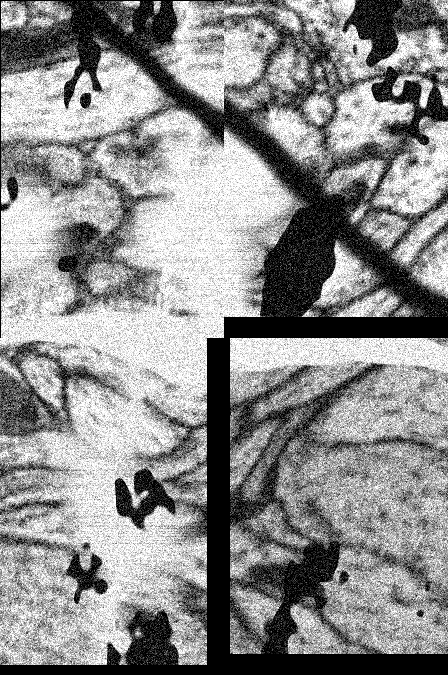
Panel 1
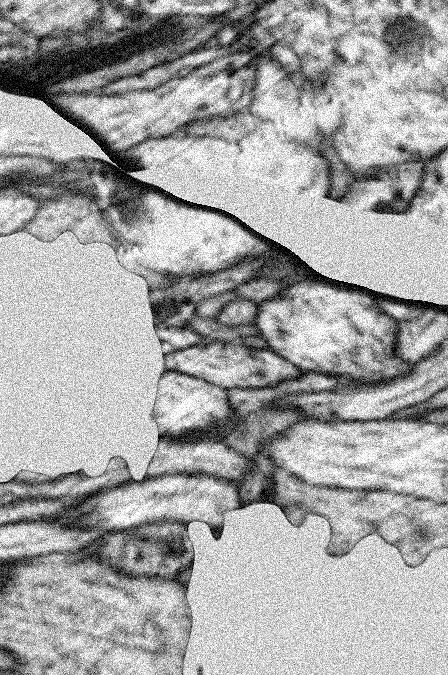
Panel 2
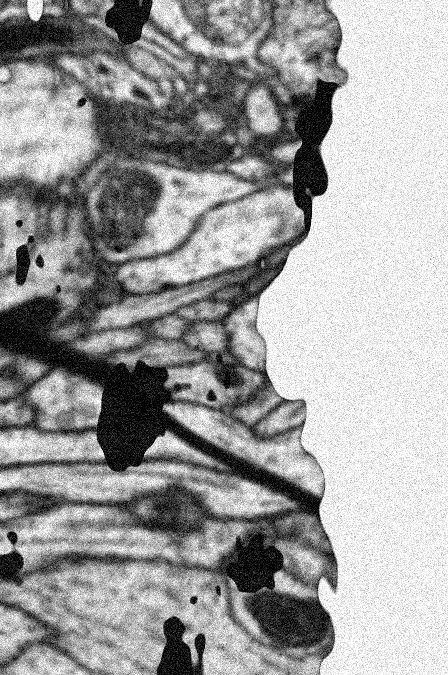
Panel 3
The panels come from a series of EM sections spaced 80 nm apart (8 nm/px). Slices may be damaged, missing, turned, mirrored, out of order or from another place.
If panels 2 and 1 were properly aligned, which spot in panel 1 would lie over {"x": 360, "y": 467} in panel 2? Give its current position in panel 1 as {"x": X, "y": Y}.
{"x": 368, "y": 417}

